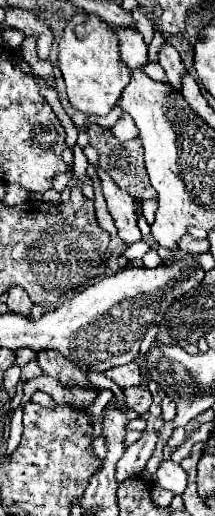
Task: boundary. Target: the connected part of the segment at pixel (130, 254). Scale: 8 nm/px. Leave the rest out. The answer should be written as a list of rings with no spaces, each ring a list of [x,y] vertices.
[[[141,240],[139,242],[132,244],[123,253],[123,256],[125,256],[128,259],[129,263],[133,265],[138,265],[144,253],[146,253],[148,250],[151,250],[149,244]]]

